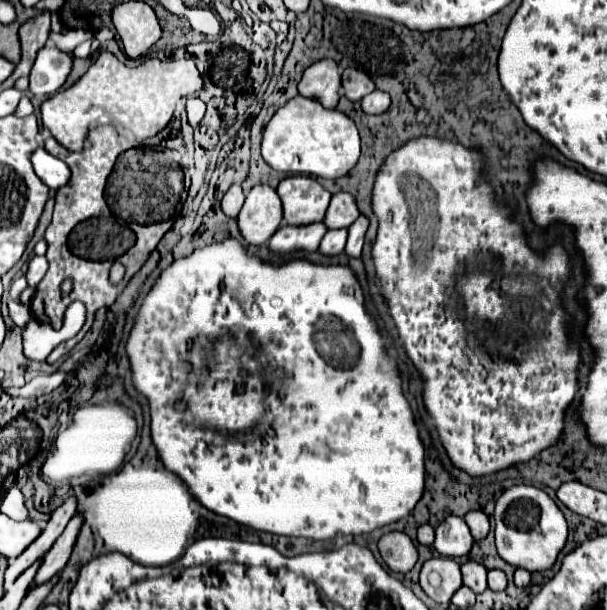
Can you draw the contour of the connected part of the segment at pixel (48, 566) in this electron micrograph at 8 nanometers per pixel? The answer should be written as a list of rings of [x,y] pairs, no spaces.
[[[81,516],[71,518],[71,522],[63,530],[63,534],[57,538],[57,542],[51,546],[51,550],[43,556],[43,562],[41,562],[41,566],[39,566],[31,586],[27,590],[49,582],[55,574],[59,574],[59,570],[63,570],[63,564],[67,564],[67,560],[71,556],[71,550],[73,550],[73,544],[75,544],[75,538],[79,534],[81,524],[83,524]]]

